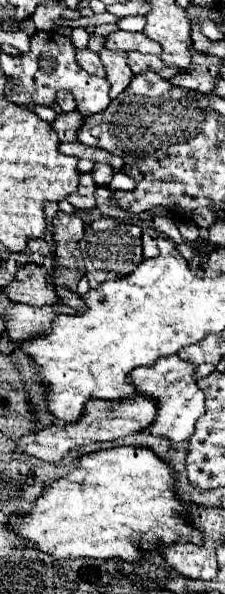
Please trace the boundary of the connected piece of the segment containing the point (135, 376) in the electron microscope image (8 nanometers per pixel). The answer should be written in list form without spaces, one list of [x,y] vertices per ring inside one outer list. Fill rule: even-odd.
[[[176,354],[158,360],[156,366],[136,368],[134,372],[130,372],[128,382],[136,388],[136,392],[152,398],[158,406],[154,422],[144,432],[152,436],[168,438],[172,442],[188,440],[194,434],[194,424],[204,412],[204,396],[202,396],[202,390],[196,386],[194,372],[196,372],[196,366],[190,362],[184,362]]]

